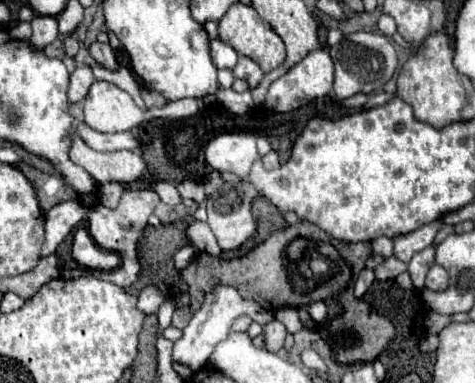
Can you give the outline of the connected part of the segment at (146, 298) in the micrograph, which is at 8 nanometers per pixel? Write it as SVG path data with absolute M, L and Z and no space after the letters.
M146 285L138 295L138 309L142 313L158 313L162 301L164 301L162 291L156 285Z

